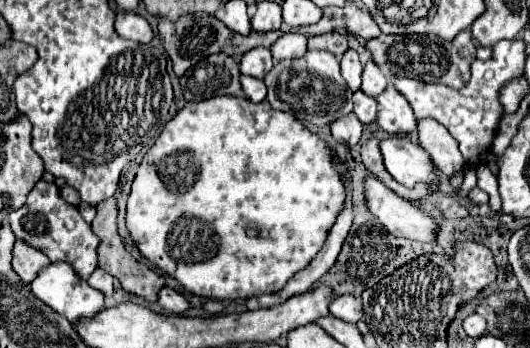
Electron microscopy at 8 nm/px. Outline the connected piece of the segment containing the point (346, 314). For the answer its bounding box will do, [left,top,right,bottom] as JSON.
[330,295,362,323]

